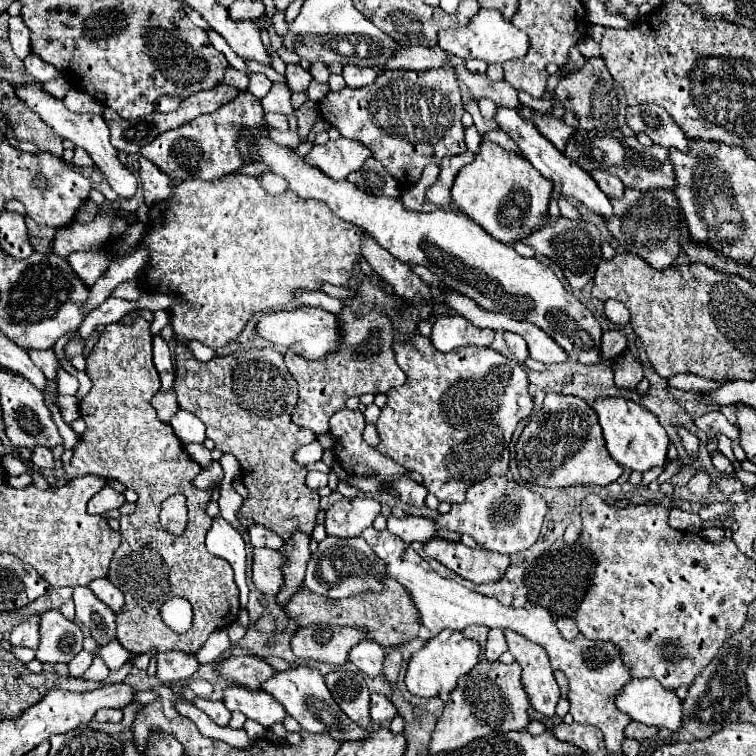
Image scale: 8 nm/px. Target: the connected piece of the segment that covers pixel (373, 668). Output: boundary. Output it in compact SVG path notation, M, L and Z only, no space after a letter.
M361 640L349 650L349 660L369 678L381 674L383 668L383 648L373 640Z

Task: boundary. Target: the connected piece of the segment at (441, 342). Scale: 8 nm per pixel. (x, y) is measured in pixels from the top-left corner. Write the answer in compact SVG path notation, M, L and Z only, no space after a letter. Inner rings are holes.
M459 314L437 318L431 332L431 342L439 352L451 352L459 346L489 346L493 330L481 330Z

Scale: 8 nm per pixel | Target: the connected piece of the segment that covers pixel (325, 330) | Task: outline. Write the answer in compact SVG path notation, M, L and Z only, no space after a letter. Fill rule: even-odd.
M303 306L297 310L289 312L269 312L263 314L257 322L255 328L265 340L285 346L293 350L299 356L305 356L309 360L321 360L331 352L337 352L341 346L341 328L339 328L339 318L333 312L327 312L323 308L313 308L313 306Z

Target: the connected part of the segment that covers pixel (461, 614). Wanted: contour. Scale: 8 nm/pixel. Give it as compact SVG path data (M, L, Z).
M365 528L361 534L369 546L375 550L379 558L387 562L387 574L395 580L399 580L411 594L415 606L419 608L421 614L421 624L431 632L431 636L437 636L441 630L463 630L465 626L471 624L483 624L487 628L503 628L503 630L513 630L527 640L539 644L545 648L549 662L555 670L563 670L567 680L569 680L569 702L571 710L569 714L575 718L577 724L589 724L595 726L603 732L605 746L609 752L621 754L621 742L625 738L623 728L631 722L627 714L621 714L617 706L613 704L613 698L621 686L625 686L631 680L629 670L623 666L619 658L617 646L611 642L601 642L601 640L589 640L583 634L579 634L575 640L565 640L551 614L543 606L531 606L531 608L513 608L513 606L503 606L495 598L487 598L483 594L477 594L455 580L445 580L437 572L429 568L429 564L401 538L393 536L387 530L375 530L375 528Z

